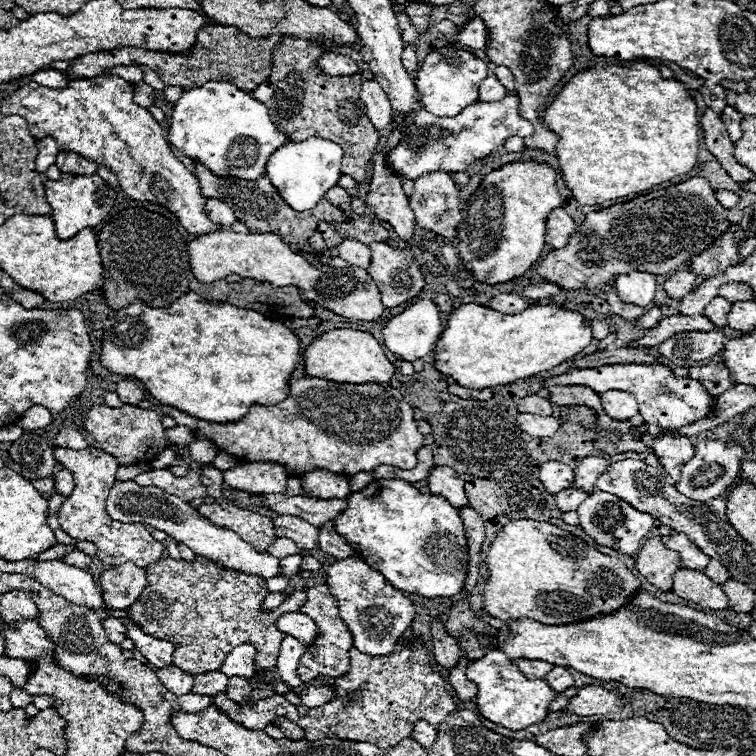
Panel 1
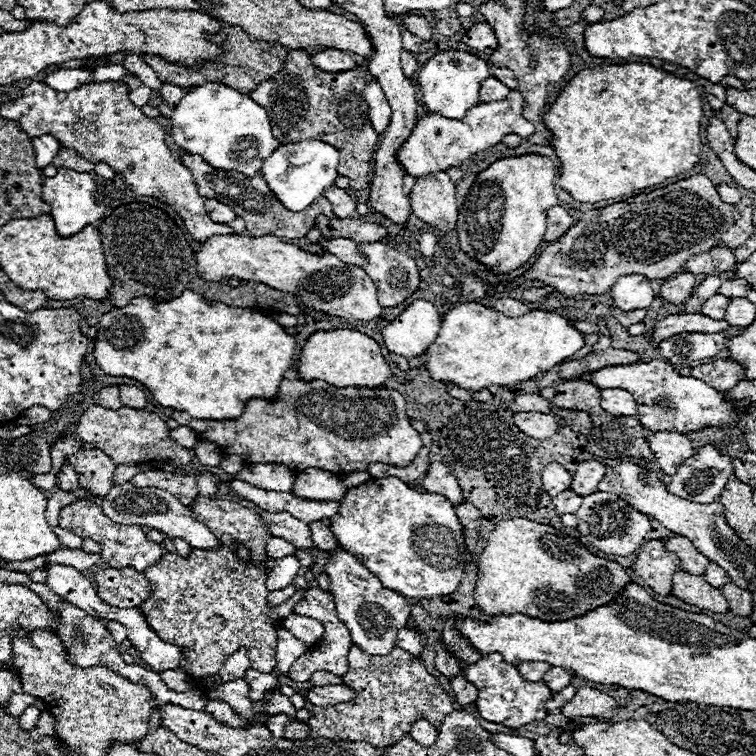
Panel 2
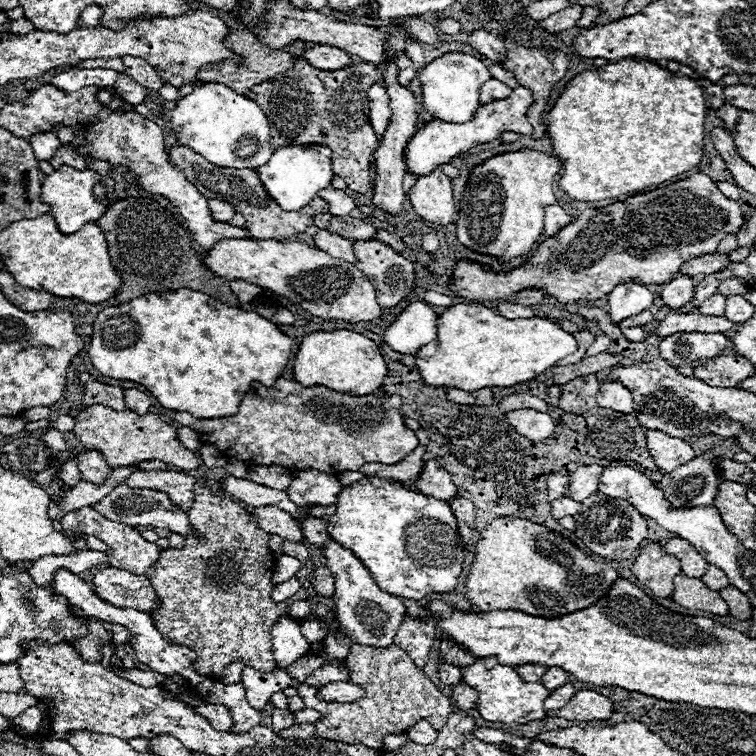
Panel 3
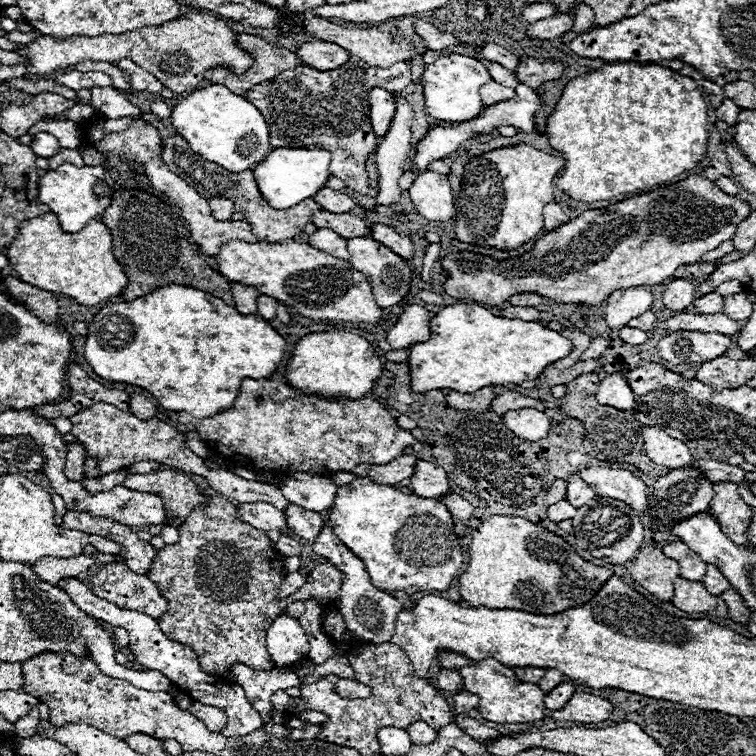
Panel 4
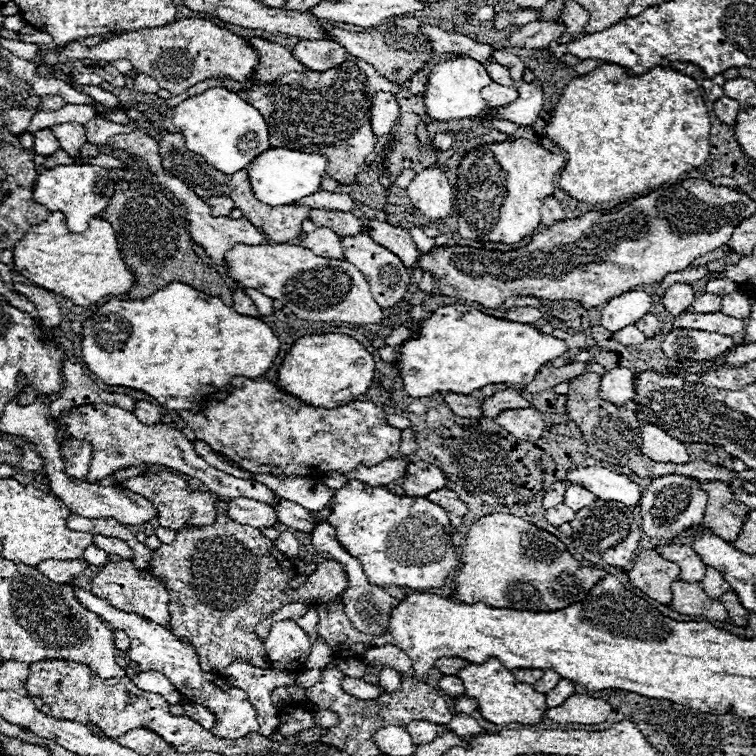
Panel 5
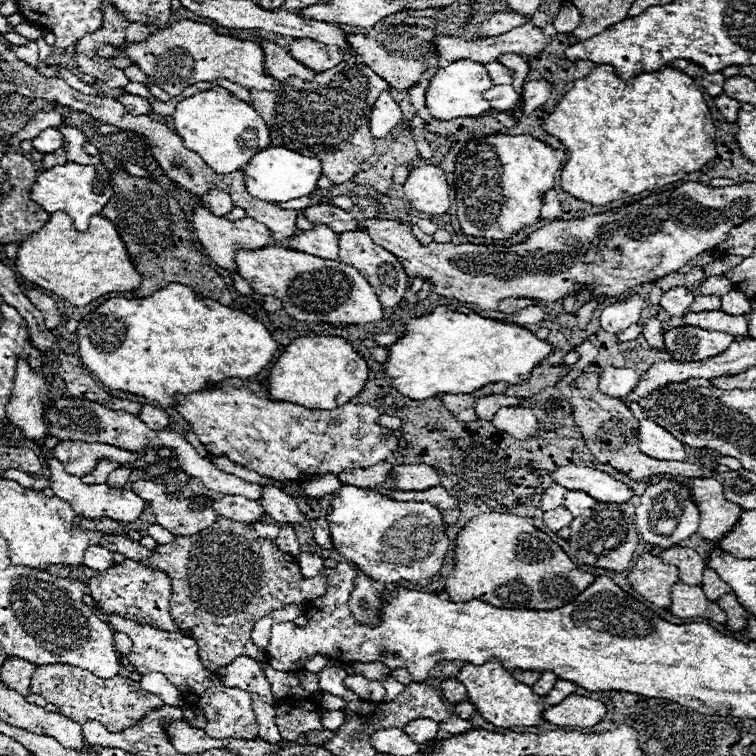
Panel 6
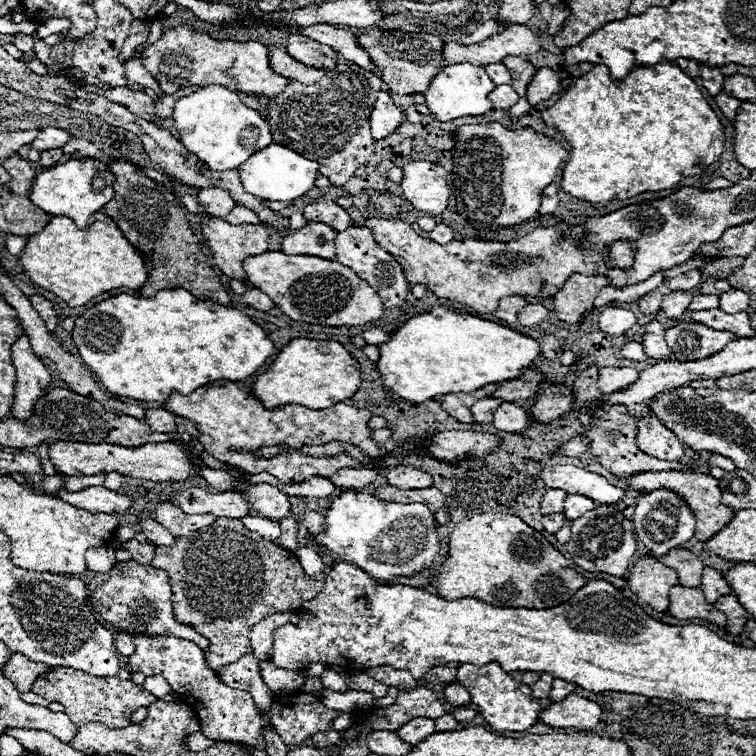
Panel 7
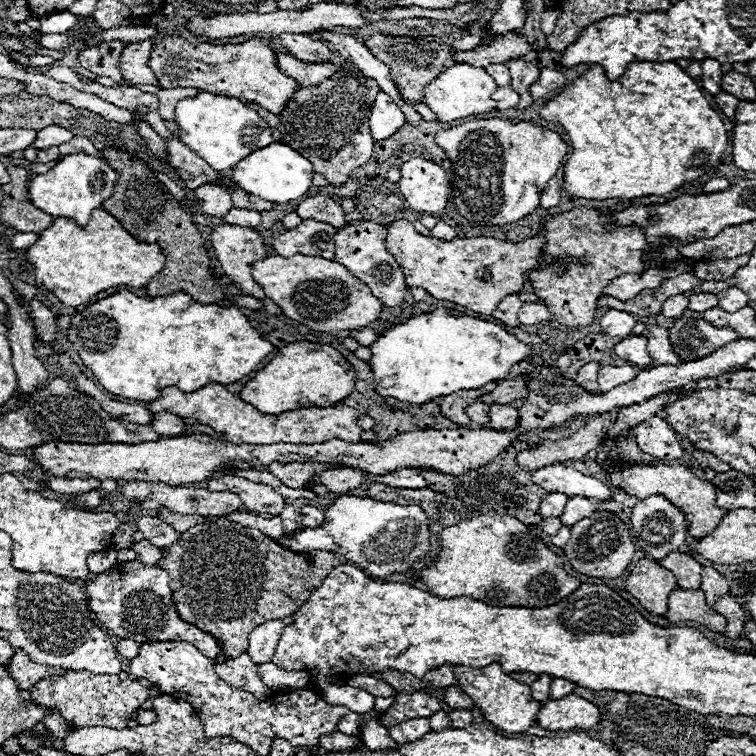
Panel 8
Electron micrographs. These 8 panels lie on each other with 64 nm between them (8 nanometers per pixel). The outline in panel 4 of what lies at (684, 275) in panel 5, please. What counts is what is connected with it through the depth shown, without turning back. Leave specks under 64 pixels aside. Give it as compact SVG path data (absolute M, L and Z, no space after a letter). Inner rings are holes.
M716 260L712 262L694 262L694 264L684 264L674 272L674 278L686 278L686 280L696 280L696 278L706 278L716 270Z

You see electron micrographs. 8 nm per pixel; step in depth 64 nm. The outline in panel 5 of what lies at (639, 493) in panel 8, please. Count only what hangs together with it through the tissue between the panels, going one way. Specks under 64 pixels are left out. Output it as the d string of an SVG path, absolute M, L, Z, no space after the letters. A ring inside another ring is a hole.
M702 482L702 488L706 488L710 496L702 524L714 528L724 540L736 540L750 508L736 500L732 486L726 482Z

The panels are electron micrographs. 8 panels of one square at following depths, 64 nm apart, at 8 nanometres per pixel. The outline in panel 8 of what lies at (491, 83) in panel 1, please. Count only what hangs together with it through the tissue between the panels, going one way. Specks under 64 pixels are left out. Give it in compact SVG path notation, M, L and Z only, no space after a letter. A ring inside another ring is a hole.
M498 86L498 90L492 94L492 100L496 100L496 110L508 110L518 106L520 96L512 90L512 86Z

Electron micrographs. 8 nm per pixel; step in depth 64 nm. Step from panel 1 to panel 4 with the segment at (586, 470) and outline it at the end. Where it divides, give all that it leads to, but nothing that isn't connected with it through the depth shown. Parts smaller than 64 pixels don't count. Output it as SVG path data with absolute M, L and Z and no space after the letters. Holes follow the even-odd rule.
M572 474L568 478L568 492L566 492L566 500L570 500L570 504L574 504L576 508L580 508L582 504L586 504L588 500L596 498L594 490L590 488L588 482L584 482L578 474Z

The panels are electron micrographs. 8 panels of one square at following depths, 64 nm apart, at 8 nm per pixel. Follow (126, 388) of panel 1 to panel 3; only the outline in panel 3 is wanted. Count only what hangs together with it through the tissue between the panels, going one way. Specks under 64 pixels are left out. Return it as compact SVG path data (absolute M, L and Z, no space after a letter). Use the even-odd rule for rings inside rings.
M130 388L130 390L124 390L124 404L126 404L126 408L130 408L134 412L148 412L150 398L144 392Z

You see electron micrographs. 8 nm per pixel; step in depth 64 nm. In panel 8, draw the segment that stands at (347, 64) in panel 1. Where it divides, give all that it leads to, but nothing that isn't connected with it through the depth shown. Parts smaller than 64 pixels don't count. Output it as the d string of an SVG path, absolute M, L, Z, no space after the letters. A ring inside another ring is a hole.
M280 34L280 44L288 50L288 54L296 56L306 64L324 64L332 58L332 50L322 42L310 38L308 34Z

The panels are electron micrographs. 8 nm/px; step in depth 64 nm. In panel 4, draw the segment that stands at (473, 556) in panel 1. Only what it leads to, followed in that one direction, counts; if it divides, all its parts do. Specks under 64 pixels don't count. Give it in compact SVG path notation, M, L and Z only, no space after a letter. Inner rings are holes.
M452 492L452 494L448 494L448 496L440 498L440 500L446 502L446 508L450 508L450 514L454 516L454 522L456 522L458 532L464 532L470 516L474 512L474 506L468 500L464 500L462 496L458 496L456 492Z

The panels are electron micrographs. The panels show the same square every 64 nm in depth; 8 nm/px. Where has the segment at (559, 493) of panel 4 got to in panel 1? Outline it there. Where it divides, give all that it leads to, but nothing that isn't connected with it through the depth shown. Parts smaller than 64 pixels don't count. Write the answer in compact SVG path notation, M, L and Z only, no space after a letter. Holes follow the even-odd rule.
M550 460L550 462L542 464L538 478L540 478L540 482L544 484L544 488L550 494L556 494L562 488L570 488L572 486L572 482L574 482L574 470L568 464L564 464L564 462Z

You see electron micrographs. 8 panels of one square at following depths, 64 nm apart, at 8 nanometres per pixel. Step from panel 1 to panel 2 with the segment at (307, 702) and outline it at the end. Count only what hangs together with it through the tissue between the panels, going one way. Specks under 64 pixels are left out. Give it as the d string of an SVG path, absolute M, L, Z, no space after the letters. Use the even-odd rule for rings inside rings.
M340 684L334 686L314 686L308 690L306 700L314 706L326 706L326 704L338 704L338 702L346 702L352 700L356 694Z

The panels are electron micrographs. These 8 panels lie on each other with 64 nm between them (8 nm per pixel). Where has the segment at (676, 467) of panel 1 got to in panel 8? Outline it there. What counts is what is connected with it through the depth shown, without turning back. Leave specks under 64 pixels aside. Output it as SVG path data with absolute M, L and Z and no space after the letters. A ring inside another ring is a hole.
M652 416L650 420L644 420L634 428L636 444L642 452L662 460L672 462L684 456L684 448L678 442L676 432L666 424L666 420Z

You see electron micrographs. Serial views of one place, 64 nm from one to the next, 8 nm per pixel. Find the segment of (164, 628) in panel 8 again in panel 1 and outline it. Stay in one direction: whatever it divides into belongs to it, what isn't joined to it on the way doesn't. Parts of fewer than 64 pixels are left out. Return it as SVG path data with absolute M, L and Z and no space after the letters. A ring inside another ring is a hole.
M122 564L100 576L104 606L110 610L126 610L146 588L146 570L136 564Z

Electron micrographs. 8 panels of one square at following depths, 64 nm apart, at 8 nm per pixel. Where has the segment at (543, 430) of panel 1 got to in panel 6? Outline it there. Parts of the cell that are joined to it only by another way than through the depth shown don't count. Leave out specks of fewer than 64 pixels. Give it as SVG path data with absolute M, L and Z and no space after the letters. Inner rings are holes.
M502 408L496 416L494 416L494 426L498 430L504 430L508 432L510 436L514 438L520 438L520 440L530 440L534 438L534 434L538 432L538 414L532 410L532 408Z

